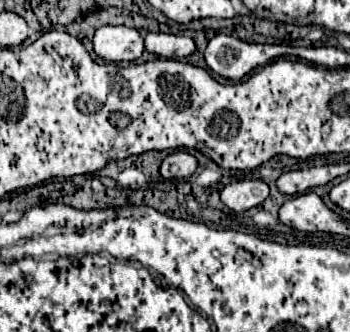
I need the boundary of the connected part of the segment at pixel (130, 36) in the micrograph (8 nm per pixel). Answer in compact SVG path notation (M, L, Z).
M99 27L93 37L93 51L109 63L135 61L143 55L143 39L131 27Z

